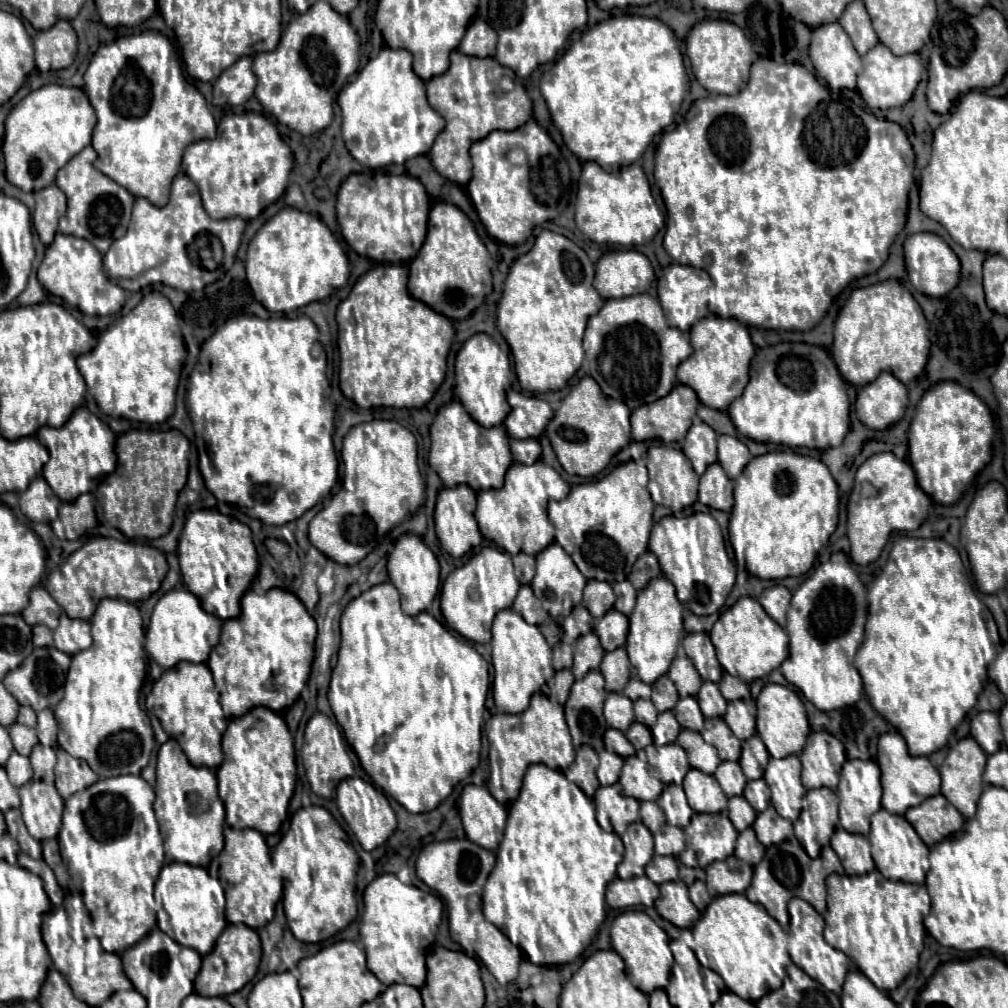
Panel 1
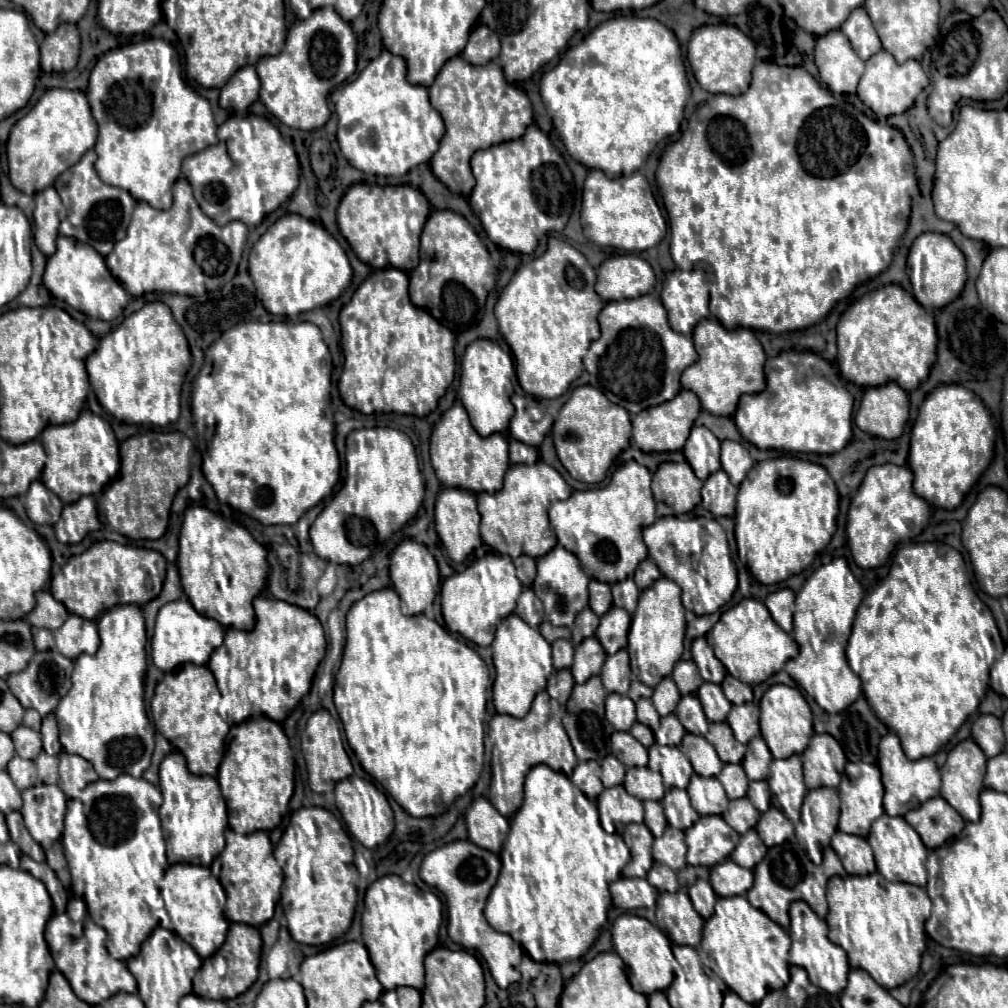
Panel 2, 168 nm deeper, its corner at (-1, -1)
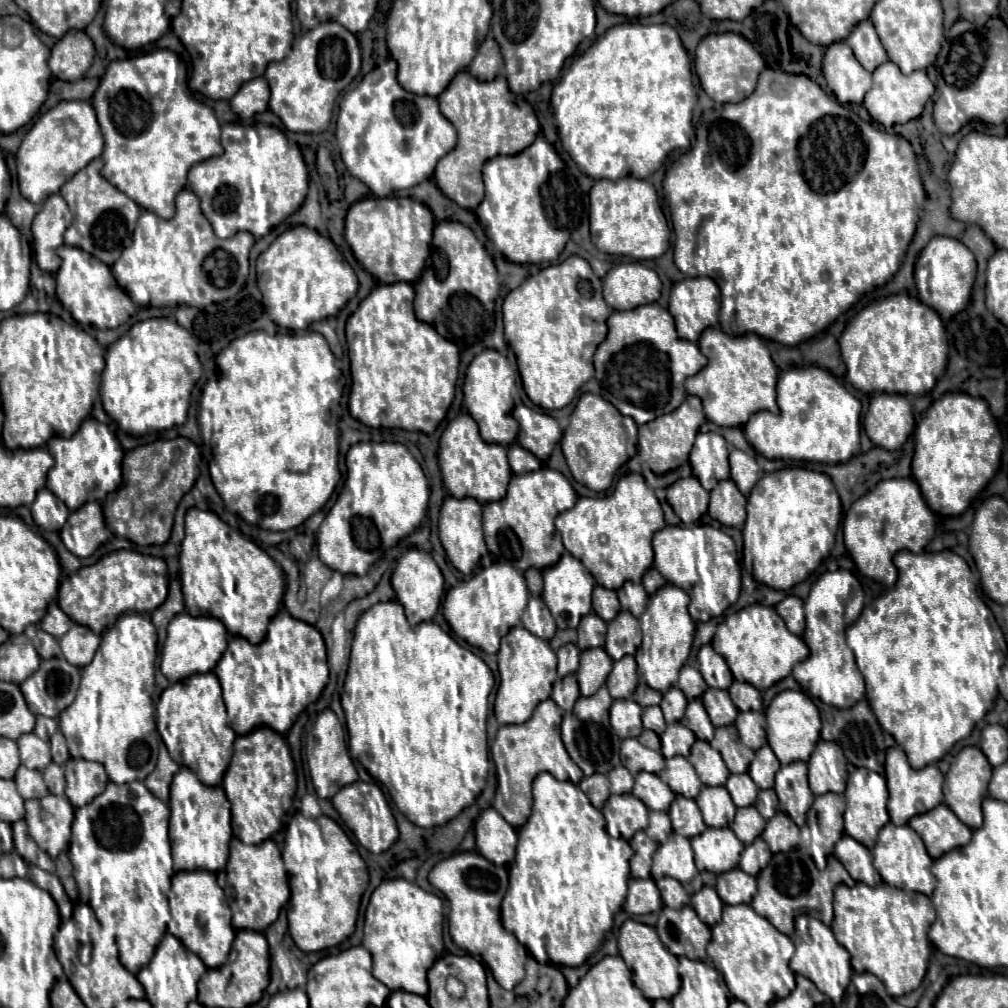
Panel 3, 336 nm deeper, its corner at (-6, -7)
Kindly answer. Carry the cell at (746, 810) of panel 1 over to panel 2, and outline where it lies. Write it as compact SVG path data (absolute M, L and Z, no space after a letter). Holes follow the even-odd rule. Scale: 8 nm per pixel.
M743 797L743 799L729 801L725 819L735 831L739 831L739 835L743 835L743 833L747 833L749 829L753 829L757 825L759 811L755 811L755 807L751 805L751 801L747 797Z

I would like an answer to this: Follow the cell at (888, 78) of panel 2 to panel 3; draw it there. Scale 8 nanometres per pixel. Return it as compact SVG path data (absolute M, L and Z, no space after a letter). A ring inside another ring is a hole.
M886 61L884 65L880 65L880 69L876 69L876 73L872 73L872 79L874 79L874 85L866 93L862 105L868 109L870 117L874 121L882 123L884 127L892 127L896 123L908 123L910 119L920 117L926 101L934 95L934 85L928 79L926 71L902 75L898 65L892 61Z

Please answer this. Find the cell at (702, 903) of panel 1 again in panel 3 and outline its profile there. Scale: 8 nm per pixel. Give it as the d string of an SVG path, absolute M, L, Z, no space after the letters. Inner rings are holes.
M702 887L694 897L692 897L692 909L696 909L698 917L706 923L706 925L716 925L716 921L720 921L720 913L724 903L720 901L718 893L714 887Z

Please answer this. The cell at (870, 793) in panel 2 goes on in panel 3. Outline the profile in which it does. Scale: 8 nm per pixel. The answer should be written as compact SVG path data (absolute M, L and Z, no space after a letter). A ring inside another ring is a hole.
M852 769L848 777L848 787L844 791L846 799L846 813L844 813L844 827L850 837L856 837L862 845L872 849L876 845L878 831L890 821L886 801L888 801L888 789L886 779L874 771L868 769Z

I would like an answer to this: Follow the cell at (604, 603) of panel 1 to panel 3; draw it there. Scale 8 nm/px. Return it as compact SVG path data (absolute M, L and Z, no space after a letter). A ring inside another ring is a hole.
M596 585L594 593L592 593L592 607L604 621L612 621L612 617L616 617L616 613L620 611L616 591L610 591L610 589Z

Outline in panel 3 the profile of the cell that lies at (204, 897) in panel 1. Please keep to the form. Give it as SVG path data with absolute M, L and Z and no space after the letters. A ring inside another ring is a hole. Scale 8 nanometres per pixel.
M180 871L172 877L172 889L168 891L171 921L167 932L178 938L192 953L196 953L206 967L214 969L224 965L236 931L230 923L230 907L224 891L216 883L216 875L208 871Z

